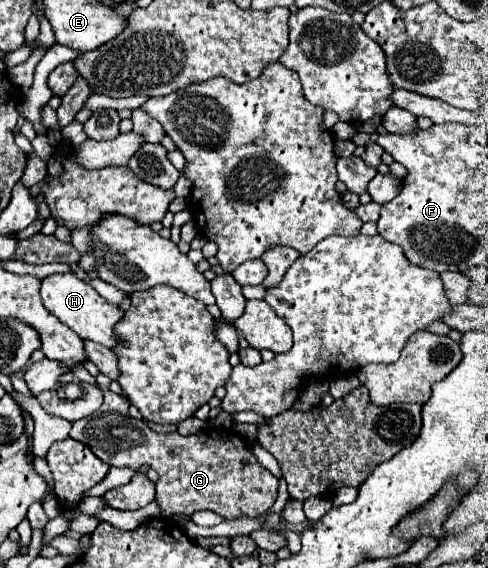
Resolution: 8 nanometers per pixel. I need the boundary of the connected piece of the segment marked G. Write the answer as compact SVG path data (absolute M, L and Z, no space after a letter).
M103 373L97 377L103 389L105 401L93 415L73 423L69 437L85 443L101 461L113 467L141 467L149 465L159 473L157 495L163 517L177 513L191 515L199 509L209 509L221 513L223 519L257 517L265 513L277 499L279 481L265 467L259 465L245 439L235 431L217 429L217 437L209 433L179 435L175 433L155 433L147 427L143 419L133 419L129 415L129 401L123 395L111 393L107 385L111 379Z

